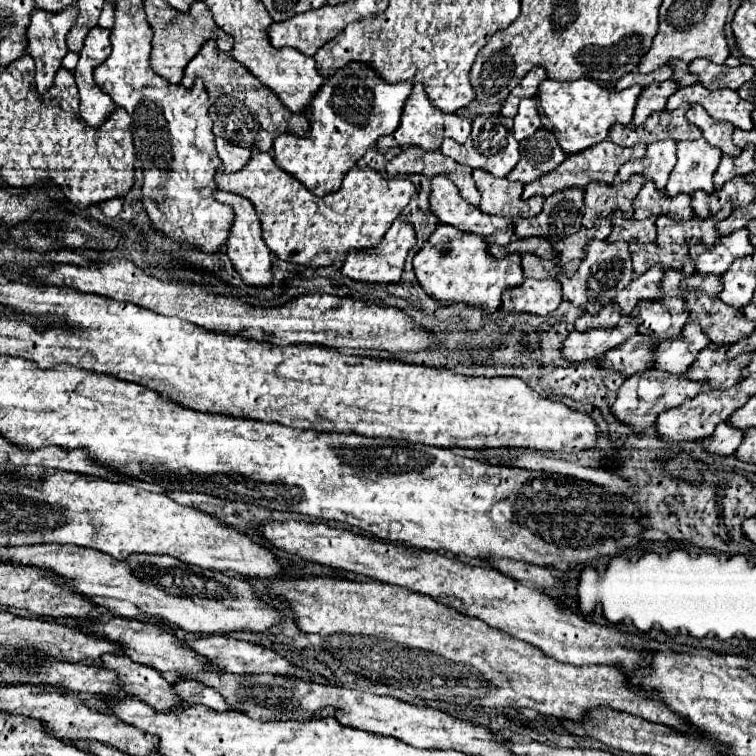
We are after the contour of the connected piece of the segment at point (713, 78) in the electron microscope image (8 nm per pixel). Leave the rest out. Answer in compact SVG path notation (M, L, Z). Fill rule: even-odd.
M694 59L688 65L688 71L692 75L698 75L700 85L706 89L738 89L744 81L748 81L754 75L754 69L750 65L716 65L708 59Z

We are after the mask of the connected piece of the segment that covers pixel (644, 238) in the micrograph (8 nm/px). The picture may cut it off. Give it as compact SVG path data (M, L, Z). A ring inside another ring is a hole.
M622 213L612 215L612 233L608 235L608 241L634 241L634 243L654 243L656 241L656 217L648 217L642 221L626 219Z

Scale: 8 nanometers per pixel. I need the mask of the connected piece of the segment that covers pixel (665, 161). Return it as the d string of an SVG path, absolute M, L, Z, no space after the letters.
M658 141L646 149L646 155L642 159L624 163L618 169L618 181L628 181L632 175L644 175L646 181L652 181L656 185L656 189L664 189L674 165L676 141Z

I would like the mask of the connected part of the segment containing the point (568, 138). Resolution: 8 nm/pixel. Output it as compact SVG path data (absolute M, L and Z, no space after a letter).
M544 79L542 85L538 87L536 103L538 103L540 113L544 115L544 117L540 117L542 127L550 129L556 135L556 141L566 155L574 155L574 153L580 153L580 151L604 141L608 137L608 131L612 125L616 125L616 123L630 125L634 105L636 105L636 99L640 93L642 93L642 87L638 87L638 85L632 85L618 93L618 91L600 87L598 83L594 83L590 79L564 81L564 83Z

